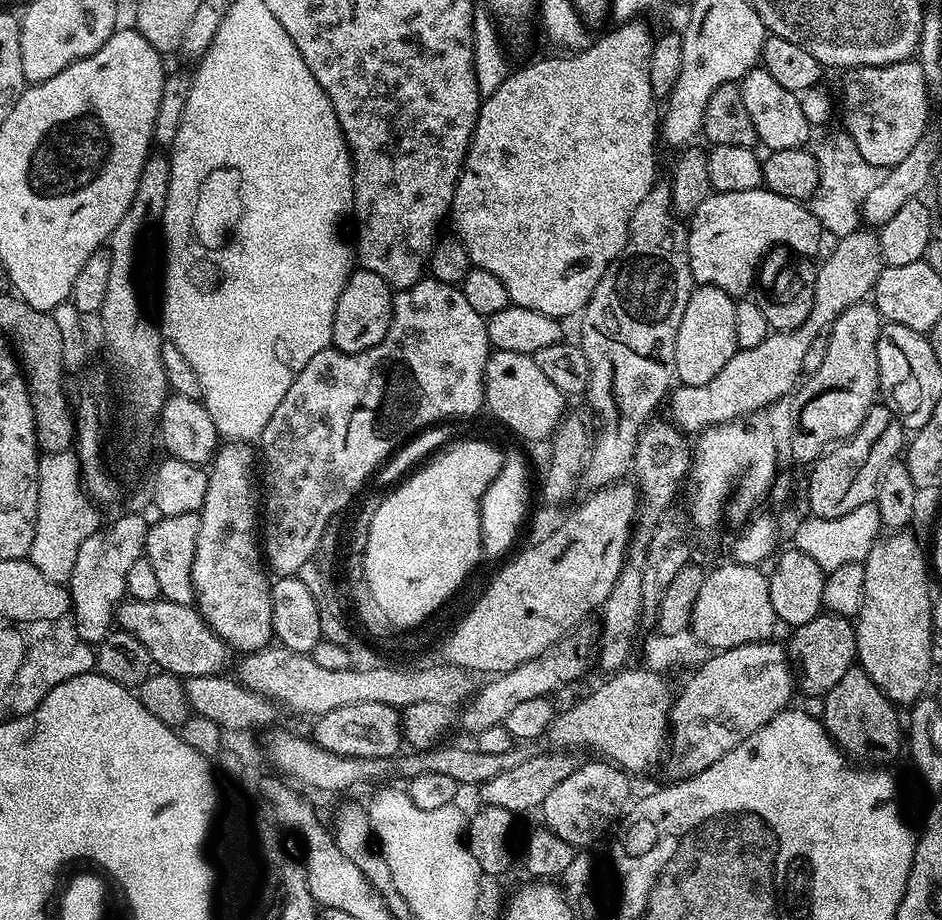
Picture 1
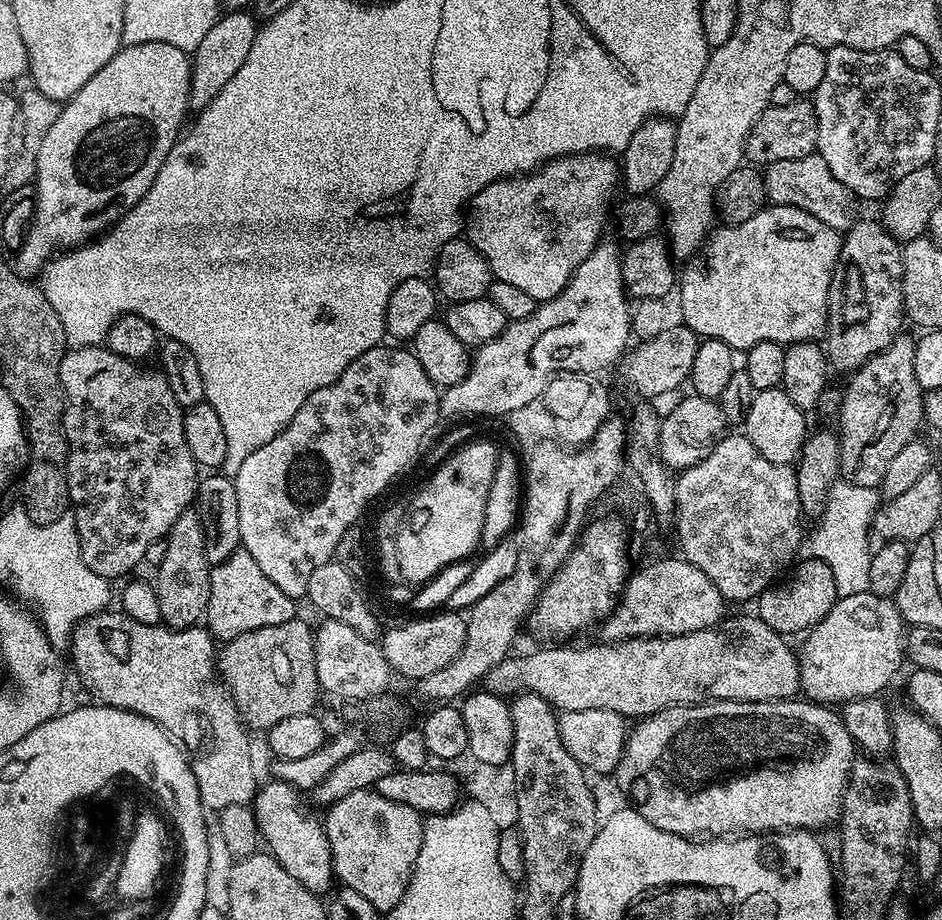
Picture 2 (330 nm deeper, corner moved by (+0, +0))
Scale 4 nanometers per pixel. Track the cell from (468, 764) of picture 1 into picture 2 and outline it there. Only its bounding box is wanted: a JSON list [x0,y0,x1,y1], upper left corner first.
[616,698,858,838]

